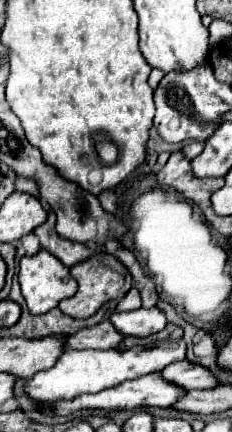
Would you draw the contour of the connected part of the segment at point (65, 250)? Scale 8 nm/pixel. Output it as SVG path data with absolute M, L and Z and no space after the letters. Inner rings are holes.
M49 212L49 218L45 224L41 224L39 228L35 228L37 238L41 240L41 246L51 252L55 258L59 258L65 266L75 266L79 262L85 262L87 258L93 256L93 250L89 250L85 244L79 242L69 242L57 236L55 232L55 212Z

